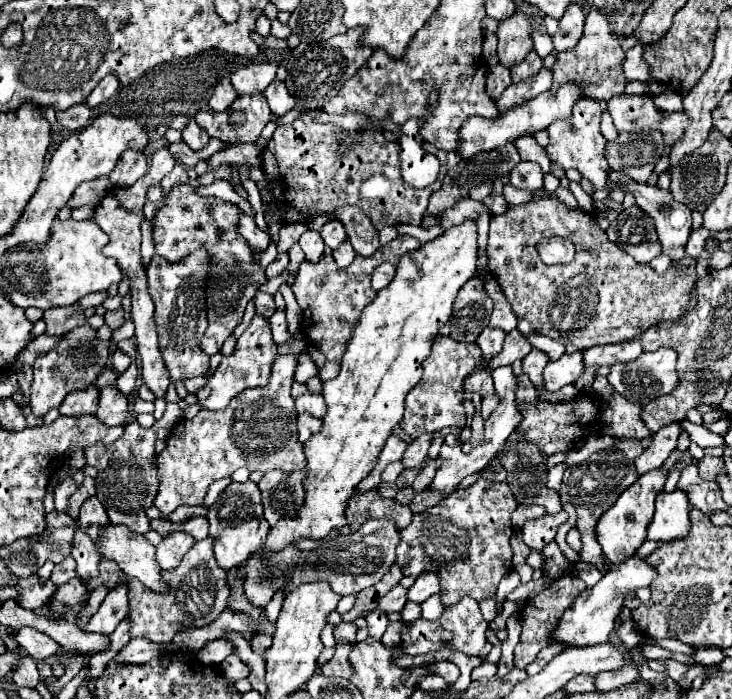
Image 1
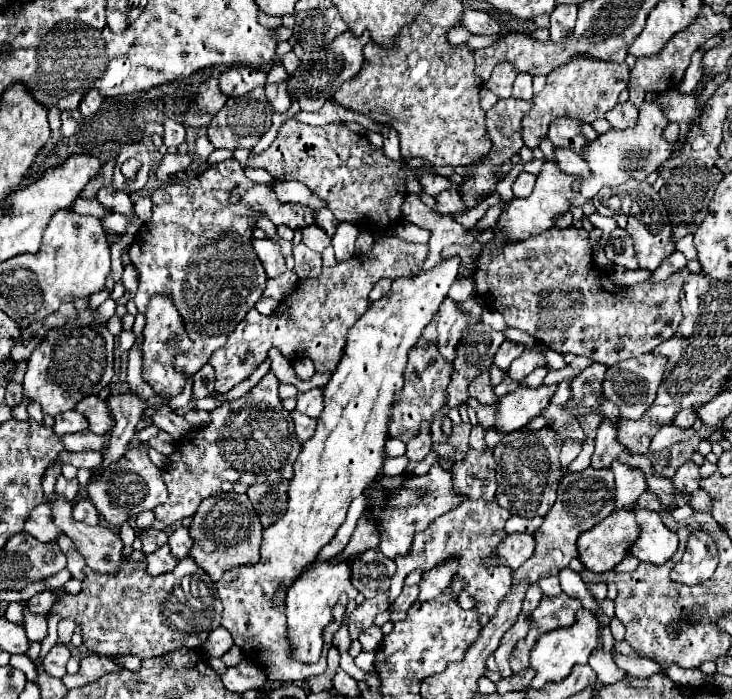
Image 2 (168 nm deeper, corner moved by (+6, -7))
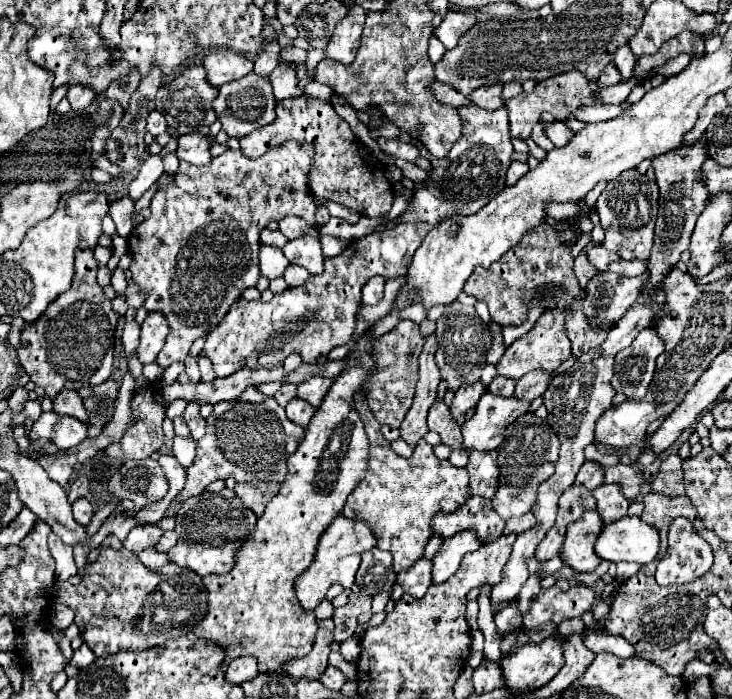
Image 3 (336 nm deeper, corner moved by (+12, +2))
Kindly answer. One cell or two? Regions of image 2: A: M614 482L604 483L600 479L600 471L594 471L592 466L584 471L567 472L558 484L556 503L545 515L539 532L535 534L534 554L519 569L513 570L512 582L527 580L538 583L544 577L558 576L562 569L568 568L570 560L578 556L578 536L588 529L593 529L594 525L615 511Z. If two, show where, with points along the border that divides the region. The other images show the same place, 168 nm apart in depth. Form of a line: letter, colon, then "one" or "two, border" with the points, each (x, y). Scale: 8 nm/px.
A: one

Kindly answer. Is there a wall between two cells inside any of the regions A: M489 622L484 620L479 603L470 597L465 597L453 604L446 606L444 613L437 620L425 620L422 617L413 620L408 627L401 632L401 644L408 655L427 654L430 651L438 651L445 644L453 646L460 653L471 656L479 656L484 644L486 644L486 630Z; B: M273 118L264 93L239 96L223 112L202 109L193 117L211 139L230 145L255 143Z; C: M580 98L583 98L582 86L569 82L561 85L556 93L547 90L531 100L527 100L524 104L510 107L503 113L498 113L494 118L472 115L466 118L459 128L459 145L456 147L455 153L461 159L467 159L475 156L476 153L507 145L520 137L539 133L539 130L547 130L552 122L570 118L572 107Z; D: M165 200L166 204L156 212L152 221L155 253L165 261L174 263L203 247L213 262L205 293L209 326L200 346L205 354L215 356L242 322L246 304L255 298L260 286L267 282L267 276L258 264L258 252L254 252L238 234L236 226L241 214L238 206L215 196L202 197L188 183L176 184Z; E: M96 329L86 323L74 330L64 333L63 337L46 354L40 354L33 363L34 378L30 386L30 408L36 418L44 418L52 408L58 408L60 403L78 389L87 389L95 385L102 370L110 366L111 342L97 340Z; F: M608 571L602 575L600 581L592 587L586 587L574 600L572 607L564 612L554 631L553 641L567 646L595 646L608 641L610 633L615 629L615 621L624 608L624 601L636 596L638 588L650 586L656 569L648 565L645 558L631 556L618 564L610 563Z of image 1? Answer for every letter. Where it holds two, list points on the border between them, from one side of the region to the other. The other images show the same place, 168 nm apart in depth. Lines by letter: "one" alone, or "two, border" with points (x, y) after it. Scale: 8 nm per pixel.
A: one
B: one
C: one
D: one
E: one
F: one

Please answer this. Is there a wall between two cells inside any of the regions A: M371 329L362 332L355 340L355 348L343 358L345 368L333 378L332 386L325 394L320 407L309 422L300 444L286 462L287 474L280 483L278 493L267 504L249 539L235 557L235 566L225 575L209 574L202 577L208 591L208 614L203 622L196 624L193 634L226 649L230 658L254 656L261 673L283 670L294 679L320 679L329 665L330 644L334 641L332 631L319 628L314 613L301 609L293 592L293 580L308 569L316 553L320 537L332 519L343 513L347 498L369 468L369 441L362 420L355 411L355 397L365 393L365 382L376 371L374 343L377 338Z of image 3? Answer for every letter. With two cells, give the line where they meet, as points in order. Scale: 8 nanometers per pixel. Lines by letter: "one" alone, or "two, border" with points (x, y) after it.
A: two, border (319, 628), (315, 632), (311, 649), (302, 657), (290, 659), (282, 669)

